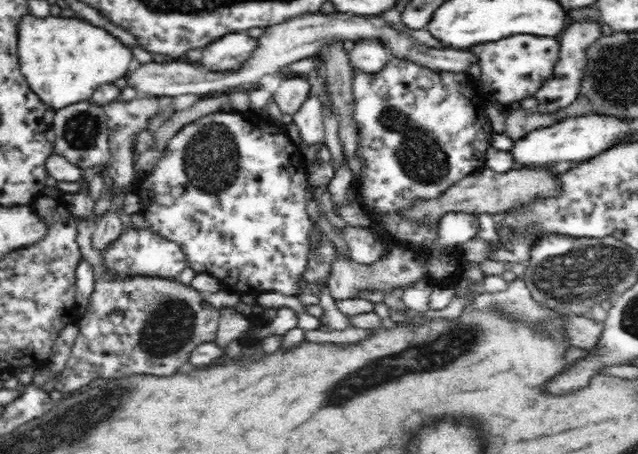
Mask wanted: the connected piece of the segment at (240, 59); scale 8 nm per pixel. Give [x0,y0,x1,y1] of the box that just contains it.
[199,31,257,71]

